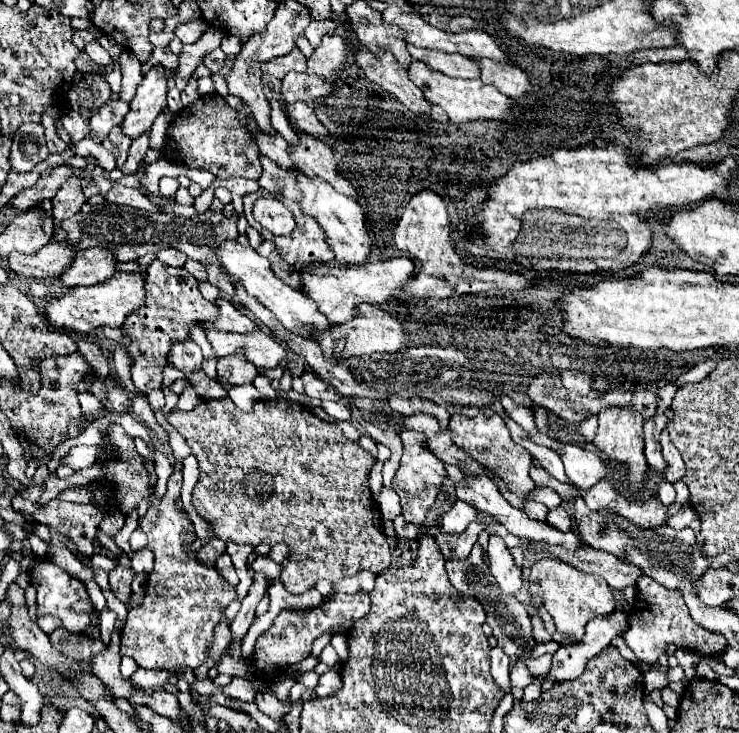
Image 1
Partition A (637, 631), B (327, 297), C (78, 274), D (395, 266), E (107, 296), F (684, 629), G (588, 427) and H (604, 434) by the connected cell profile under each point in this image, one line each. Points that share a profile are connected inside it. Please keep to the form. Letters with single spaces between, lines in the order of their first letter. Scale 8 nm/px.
A F
B D
C
E
G
H

